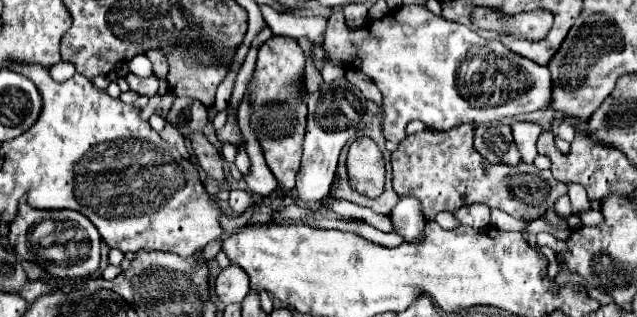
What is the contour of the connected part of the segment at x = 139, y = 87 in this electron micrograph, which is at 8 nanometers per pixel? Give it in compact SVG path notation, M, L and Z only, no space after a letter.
M127 74L125 80L127 80L127 84L129 84L129 90L135 92L135 94L139 94L139 96L147 96L147 98L151 98L151 96L157 94L159 82L157 82L155 76L139 78L139 76L135 76L135 74Z

